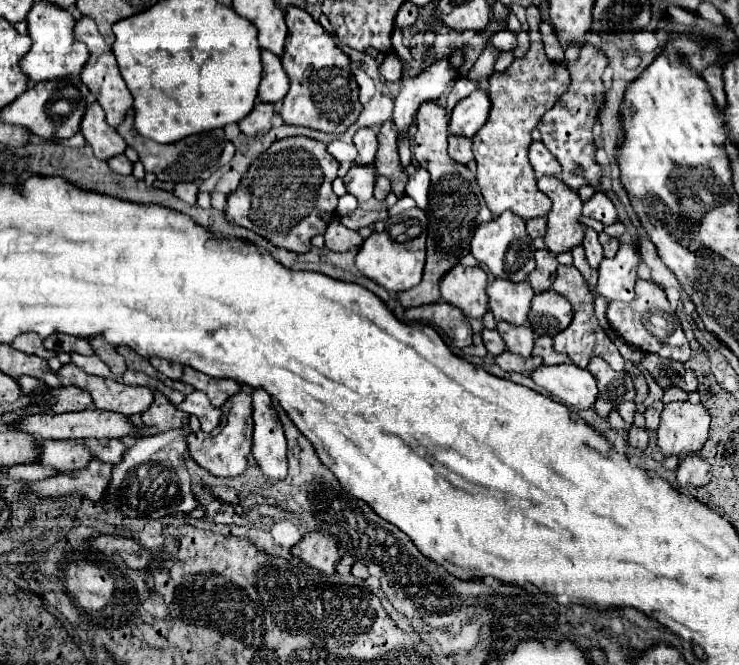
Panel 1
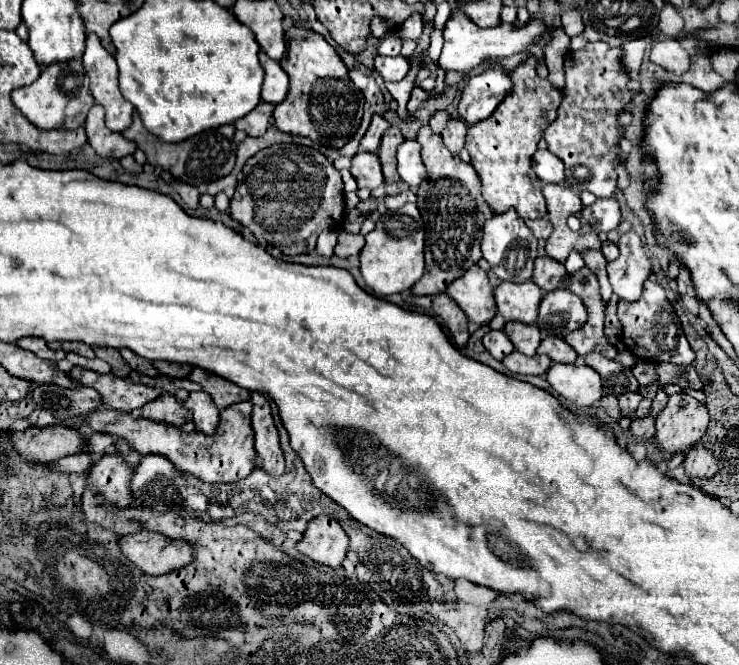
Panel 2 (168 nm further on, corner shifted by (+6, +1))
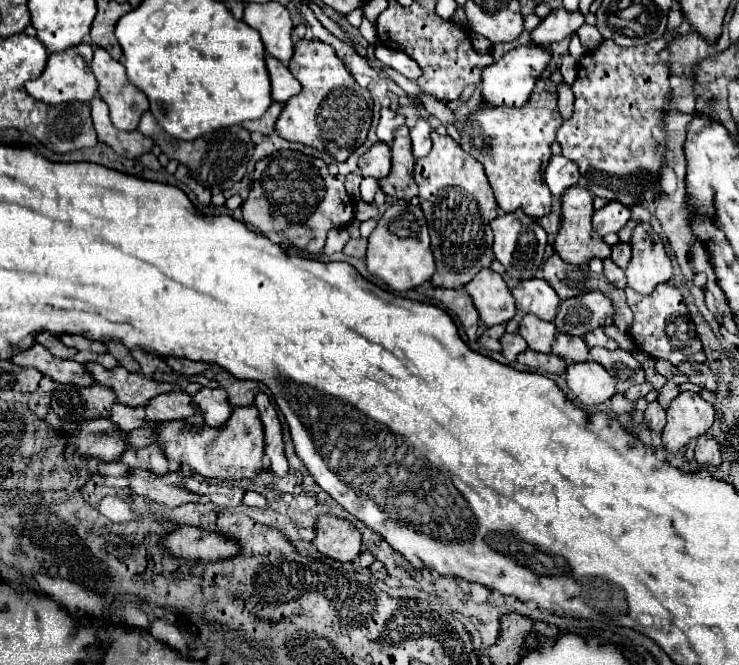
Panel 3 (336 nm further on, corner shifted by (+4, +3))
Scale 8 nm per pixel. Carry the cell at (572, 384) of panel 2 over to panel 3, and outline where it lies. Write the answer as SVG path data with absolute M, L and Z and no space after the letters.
M595 361L567 365L567 387L581 405L599 405L615 395L613 377Z

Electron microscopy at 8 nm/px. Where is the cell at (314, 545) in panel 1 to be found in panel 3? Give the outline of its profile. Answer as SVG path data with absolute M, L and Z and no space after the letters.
M321 515L315 523L315 539L311 543L321 555L345 563L359 555L361 533L345 519Z

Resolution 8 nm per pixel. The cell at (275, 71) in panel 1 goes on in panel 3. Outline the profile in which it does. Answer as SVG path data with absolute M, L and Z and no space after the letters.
M265 55L265 63L267 63L269 77L271 77L271 97L273 97L273 101L285 103L293 95L301 93L301 83L291 75L291 71L279 59Z

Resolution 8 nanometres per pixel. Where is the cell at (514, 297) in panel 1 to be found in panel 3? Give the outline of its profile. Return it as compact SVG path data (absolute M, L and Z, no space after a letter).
M543 277L521 281L515 289L511 289L511 295L517 303L517 311L533 313L543 321L551 321L561 303L559 295Z

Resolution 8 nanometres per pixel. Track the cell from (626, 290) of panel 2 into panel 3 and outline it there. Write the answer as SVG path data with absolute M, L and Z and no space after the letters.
M639 223L631 235L631 263L625 267L627 287L647 295L657 283L671 279L671 261L665 253L663 239L649 223Z

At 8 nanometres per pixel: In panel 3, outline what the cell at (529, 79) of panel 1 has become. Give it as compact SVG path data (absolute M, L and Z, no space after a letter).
M539 78L529 101L523 107L479 109L473 121L461 129L461 149L473 155L487 173L489 185L495 191L497 205L511 213L523 209L535 219L551 211L551 191L543 183L543 171L551 157L551 143L563 119L557 109L557 86L548 79Z

